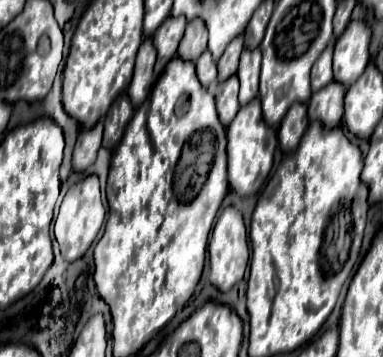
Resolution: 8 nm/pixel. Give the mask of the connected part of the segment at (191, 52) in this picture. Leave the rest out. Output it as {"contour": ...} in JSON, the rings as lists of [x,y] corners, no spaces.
{"contour":[[[197,17],[197,19],[191,19],[187,23],[187,29],[185,29],[185,37],[183,41],[179,43],[179,57],[181,59],[189,59],[189,61],[197,61],[197,57],[207,49],[207,27],[203,25],[203,21]]]}

